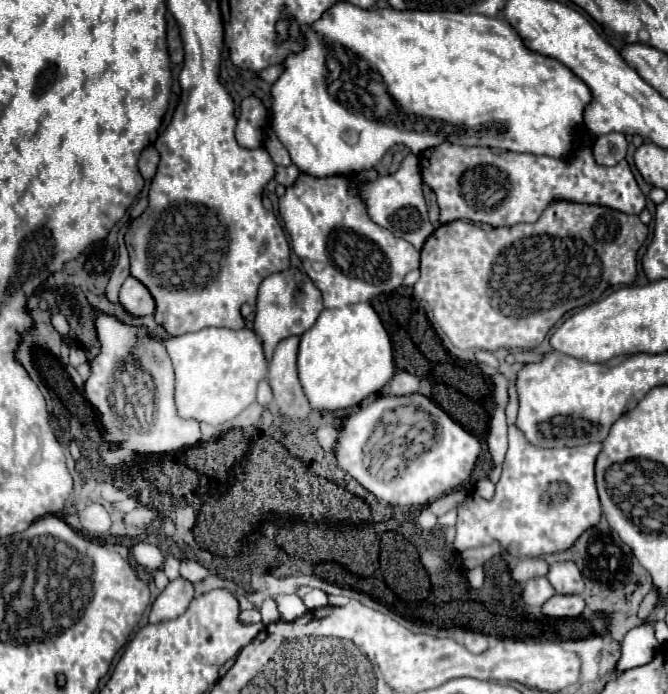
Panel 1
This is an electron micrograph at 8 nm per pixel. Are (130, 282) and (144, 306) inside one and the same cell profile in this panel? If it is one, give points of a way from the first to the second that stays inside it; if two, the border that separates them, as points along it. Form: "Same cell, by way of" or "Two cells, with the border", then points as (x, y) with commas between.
Same cell, by way of (146, 299)

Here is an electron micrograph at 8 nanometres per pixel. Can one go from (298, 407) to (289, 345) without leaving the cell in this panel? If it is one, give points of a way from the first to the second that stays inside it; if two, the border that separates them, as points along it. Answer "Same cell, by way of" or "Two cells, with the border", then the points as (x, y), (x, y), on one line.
Same cell, by way of (295, 387)

